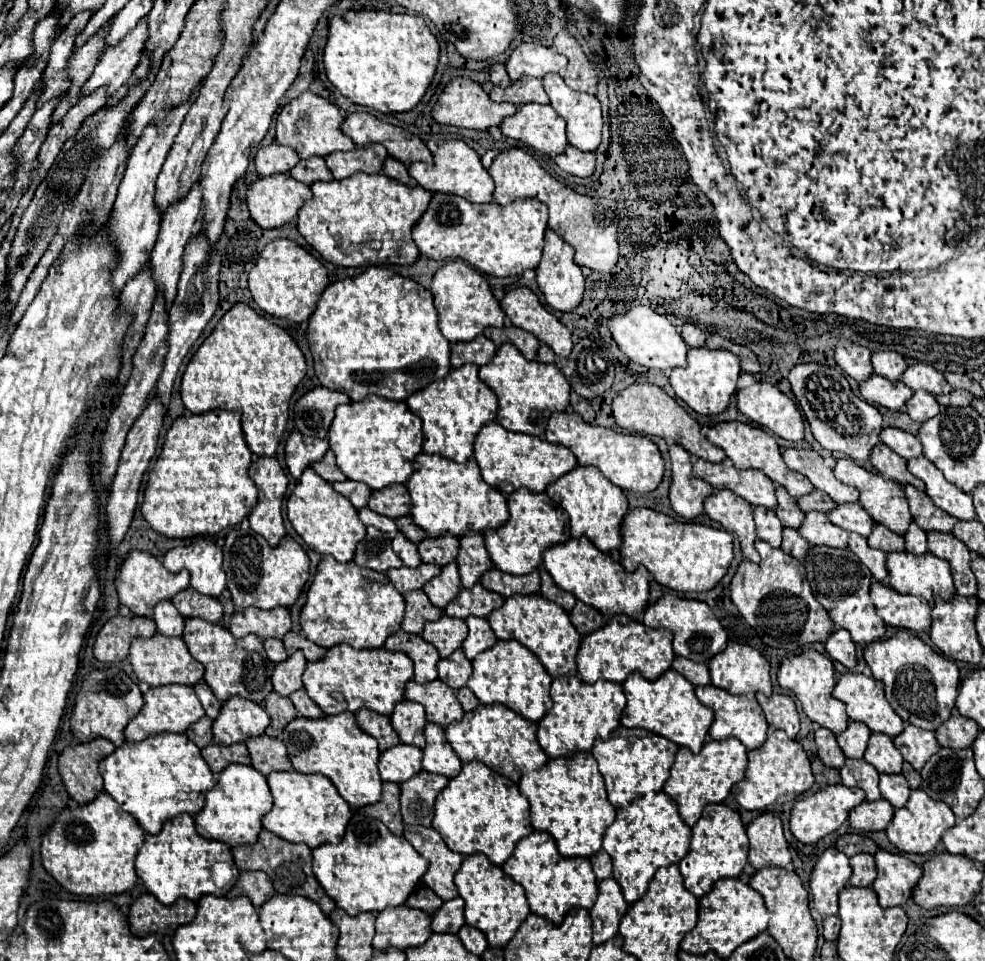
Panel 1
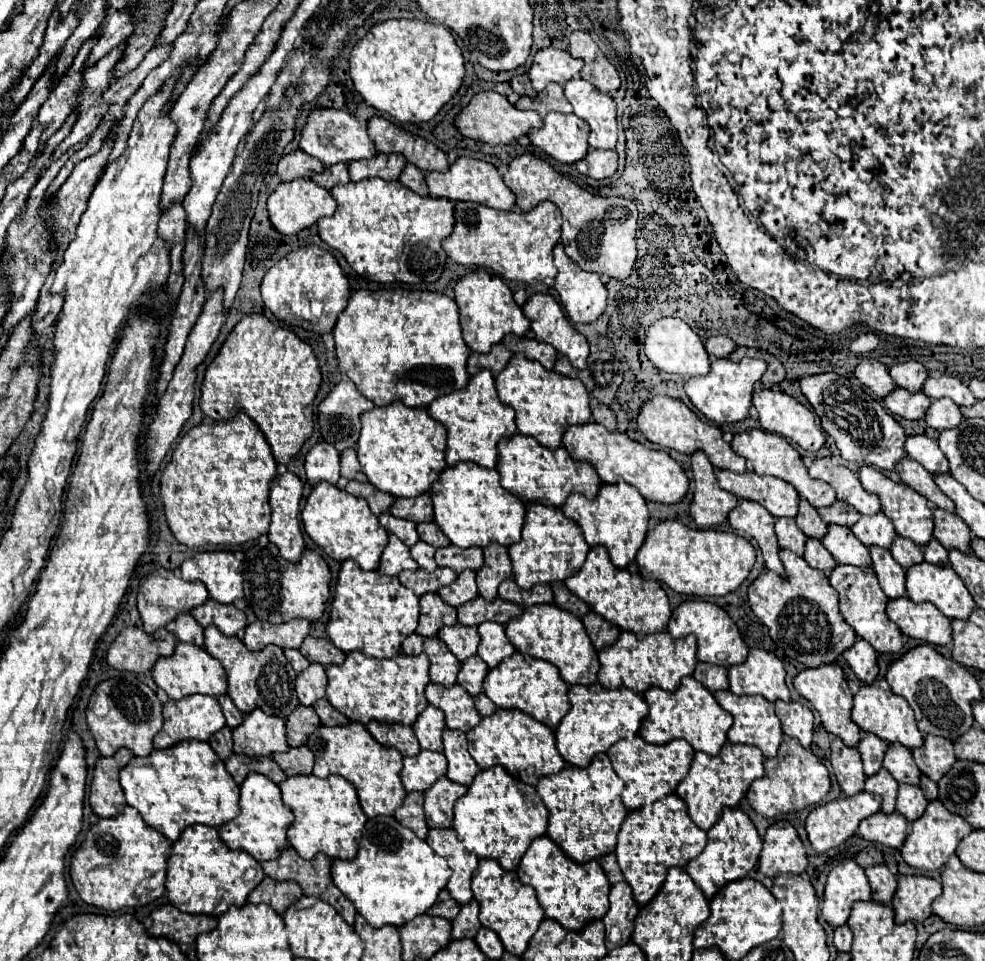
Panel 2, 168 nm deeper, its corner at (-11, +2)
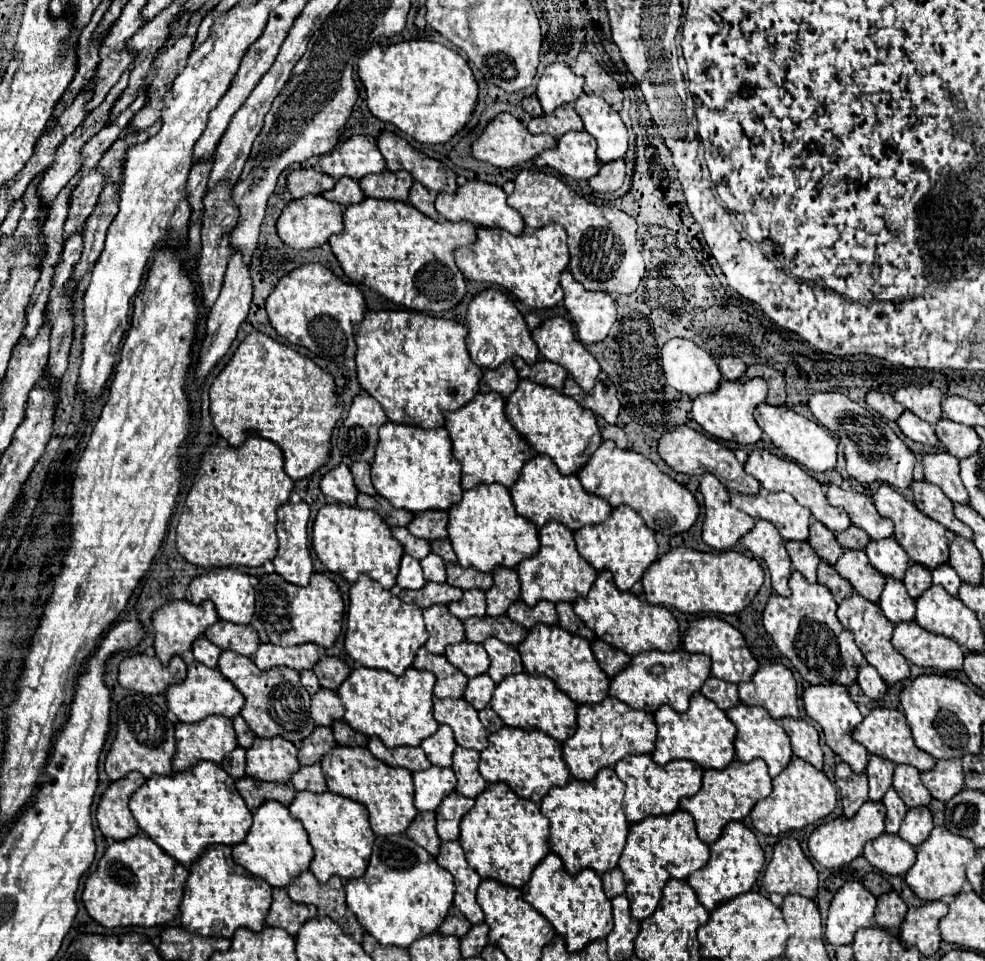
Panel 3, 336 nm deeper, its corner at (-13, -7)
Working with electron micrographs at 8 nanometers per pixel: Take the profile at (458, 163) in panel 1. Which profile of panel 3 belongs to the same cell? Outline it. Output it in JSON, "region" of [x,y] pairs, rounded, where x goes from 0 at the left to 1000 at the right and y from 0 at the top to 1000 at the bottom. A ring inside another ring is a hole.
{"region":[[[484,187],[472,189],[470,194],[464,196],[464,200],[460,204],[448,200],[442,208],[442,216],[448,227],[458,229],[458,231],[474,229],[486,237],[509,237],[523,246],[531,243],[531,239],[533,239],[531,227],[525,221],[521,221],[521,216],[515,212],[515,202],[507,194],[494,191],[494,189],[484,189]]]}

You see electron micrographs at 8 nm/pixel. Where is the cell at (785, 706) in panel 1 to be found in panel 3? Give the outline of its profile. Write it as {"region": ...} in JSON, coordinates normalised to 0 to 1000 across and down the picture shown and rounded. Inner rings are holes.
{"region":[[[795,747],[793,755],[803,768],[803,778],[805,785],[829,801],[836,799],[836,780],[831,776],[831,764],[829,760],[819,751],[819,749],[805,749],[805,747]]]}

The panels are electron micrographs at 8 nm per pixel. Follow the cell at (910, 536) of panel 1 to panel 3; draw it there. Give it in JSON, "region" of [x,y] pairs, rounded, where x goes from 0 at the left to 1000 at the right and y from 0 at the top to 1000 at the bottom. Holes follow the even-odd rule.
{"region":[[[955,587],[947,595],[947,608],[949,610],[957,610],[965,620],[972,620],[974,610],[976,610],[976,604],[974,604],[972,595],[963,587]]]}

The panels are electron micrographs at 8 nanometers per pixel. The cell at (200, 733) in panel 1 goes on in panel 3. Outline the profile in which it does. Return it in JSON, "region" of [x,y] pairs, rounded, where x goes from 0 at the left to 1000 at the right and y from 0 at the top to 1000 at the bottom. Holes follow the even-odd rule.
{"region":[[[241,778],[239,783],[235,783],[235,787],[230,787],[230,791],[226,791],[224,799],[239,812],[249,807],[249,780]]]}

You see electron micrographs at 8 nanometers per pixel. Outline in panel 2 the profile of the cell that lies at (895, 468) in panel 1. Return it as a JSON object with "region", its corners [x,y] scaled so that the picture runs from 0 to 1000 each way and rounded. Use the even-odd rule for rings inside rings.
{"region":[[[919,476],[917,480],[913,480],[909,484],[909,488],[919,505],[927,507],[931,513],[941,517],[949,528],[955,528],[955,530],[961,530],[968,534],[968,523],[951,509],[951,505],[947,503],[947,494],[943,494],[943,490],[939,490],[935,486],[935,482]]]}

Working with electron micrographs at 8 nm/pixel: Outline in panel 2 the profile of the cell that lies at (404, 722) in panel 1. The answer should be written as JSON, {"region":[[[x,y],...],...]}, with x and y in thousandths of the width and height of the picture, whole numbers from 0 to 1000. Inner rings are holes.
{"region":[[[434,734],[434,738],[429,742],[425,742],[425,746],[421,748],[421,752],[417,757],[421,761],[421,767],[427,775],[427,779],[450,781],[448,763],[452,759],[452,746],[444,736]]]}

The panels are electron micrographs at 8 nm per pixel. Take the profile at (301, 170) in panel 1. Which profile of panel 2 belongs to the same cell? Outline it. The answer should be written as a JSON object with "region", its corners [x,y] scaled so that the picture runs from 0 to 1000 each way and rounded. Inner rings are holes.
{"region":[[[340,170],[338,174],[330,174],[328,180],[322,180],[316,184],[318,190],[330,195],[330,197],[336,197],[344,190],[354,190],[356,186],[352,184],[352,172],[350,170]]]}

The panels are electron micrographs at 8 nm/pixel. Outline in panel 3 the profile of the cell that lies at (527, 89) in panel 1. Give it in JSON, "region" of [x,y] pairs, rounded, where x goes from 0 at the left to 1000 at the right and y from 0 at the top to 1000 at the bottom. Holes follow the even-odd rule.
{"region":[[[574,108],[572,112],[565,112],[561,119],[541,123],[535,133],[539,139],[557,139],[565,146],[580,135],[592,135],[592,127],[582,114],[582,110]]]}

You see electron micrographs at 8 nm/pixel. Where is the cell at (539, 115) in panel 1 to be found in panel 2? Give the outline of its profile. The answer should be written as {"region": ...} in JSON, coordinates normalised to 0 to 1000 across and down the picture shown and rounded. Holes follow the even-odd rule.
{"region":[[[555,118],[549,134],[537,134],[535,143],[541,151],[551,155],[555,161],[570,170],[584,170],[598,157],[596,149],[598,132],[586,120]]]}

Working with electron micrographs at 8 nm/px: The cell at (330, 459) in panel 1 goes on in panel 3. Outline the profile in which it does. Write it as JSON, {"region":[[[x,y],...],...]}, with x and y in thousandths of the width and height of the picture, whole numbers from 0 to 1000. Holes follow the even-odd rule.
{"region":[[[360,481],[356,485],[356,493],[358,493],[358,499],[360,499],[360,506],[364,508],[364,512],[369,514],[375,514],[375,516],[381,516],[381,508],[377,504],[377,485],[373,481]]]}

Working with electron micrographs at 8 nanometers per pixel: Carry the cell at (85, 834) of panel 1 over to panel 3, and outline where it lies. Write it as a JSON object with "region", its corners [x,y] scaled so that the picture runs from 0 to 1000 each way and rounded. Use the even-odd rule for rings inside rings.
{"region":[[[139,868],[109,882],[98,905],[88,914],[82,934],[90,953],[107,966],[165,964],[182,951],[190,914],[192,905],[188,901],[178,899],[151,870]]]}

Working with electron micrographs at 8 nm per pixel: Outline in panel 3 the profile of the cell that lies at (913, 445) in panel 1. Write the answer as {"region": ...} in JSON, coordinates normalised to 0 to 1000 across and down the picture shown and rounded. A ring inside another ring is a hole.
{"region":[[[955,470],[943,472],[937,477],[939,485],[939,499],[953,506],[968,522],[984,524],[984,514],[974,497],[974,477]]]}

